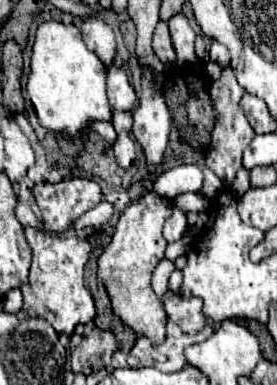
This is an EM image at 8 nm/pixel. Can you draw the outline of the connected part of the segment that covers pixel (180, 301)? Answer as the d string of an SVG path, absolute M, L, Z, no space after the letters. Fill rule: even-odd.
M167 292L165 296L165 312L169 320L179 324L185 334L199 332L199 328L203 328L203 324L207 322L201 312L201 306L203 302L199 298L183 298L173 292Z

